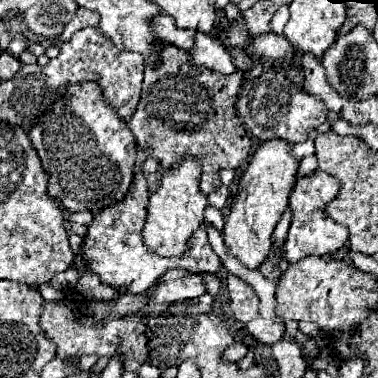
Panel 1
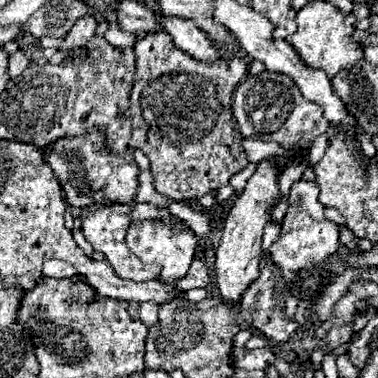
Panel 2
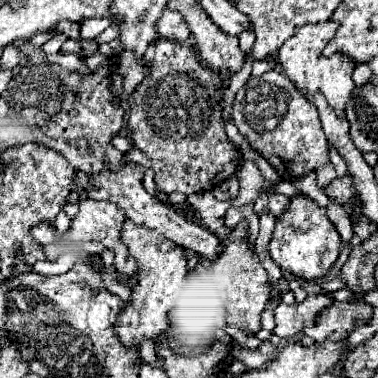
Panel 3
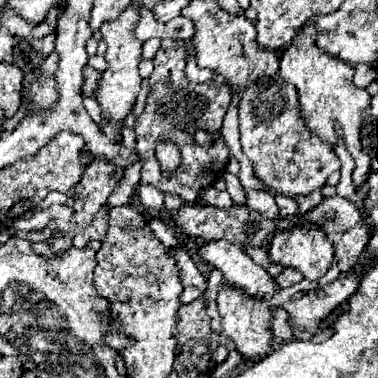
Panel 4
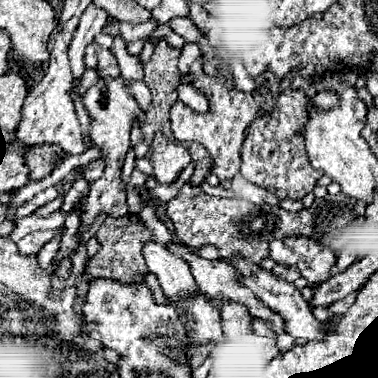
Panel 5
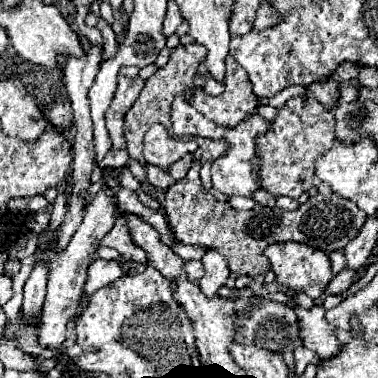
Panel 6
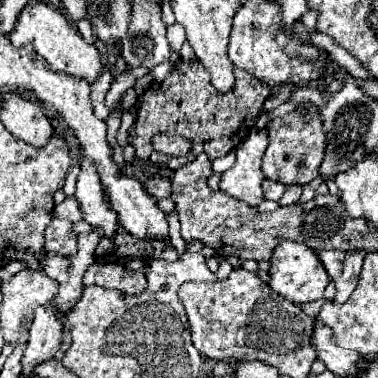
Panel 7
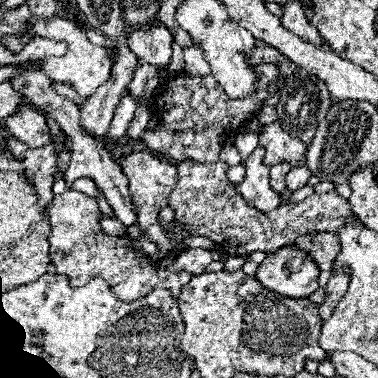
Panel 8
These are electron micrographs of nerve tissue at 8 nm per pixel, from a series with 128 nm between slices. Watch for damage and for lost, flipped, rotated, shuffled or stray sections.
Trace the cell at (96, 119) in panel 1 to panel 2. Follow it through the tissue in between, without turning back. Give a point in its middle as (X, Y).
(89, 175)

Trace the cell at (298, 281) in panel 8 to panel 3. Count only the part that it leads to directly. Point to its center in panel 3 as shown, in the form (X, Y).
(305, 243)

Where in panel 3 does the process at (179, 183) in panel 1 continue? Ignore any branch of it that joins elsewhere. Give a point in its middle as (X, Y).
(164, 276)

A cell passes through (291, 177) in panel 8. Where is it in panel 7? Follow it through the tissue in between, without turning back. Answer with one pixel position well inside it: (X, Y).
(294, 192)

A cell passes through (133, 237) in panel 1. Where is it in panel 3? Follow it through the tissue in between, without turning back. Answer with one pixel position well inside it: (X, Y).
(98, 221)

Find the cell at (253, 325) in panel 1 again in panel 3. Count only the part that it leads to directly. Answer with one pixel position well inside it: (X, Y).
(289, 322)

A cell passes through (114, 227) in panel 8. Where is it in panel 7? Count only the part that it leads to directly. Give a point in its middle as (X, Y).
(90, 194)

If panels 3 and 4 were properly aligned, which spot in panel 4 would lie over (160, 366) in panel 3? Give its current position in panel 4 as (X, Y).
(158, 374)

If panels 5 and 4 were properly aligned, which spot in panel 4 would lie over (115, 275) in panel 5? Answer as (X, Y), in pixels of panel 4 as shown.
(115, 279)

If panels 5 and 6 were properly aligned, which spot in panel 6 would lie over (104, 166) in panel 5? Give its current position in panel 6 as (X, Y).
(104, 164)

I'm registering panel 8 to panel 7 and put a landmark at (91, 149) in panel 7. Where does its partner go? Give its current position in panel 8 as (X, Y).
(86, 149)

